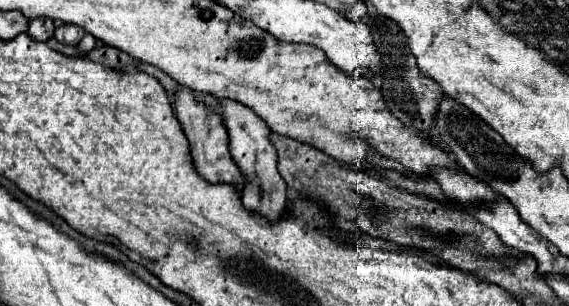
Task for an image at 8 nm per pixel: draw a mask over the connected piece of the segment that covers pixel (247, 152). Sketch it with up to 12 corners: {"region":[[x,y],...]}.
{"region":[[194,92],[220,114],[230,154],[250,178],[244,208],[280,220],[286,182],[270,128],[254,110]]}

